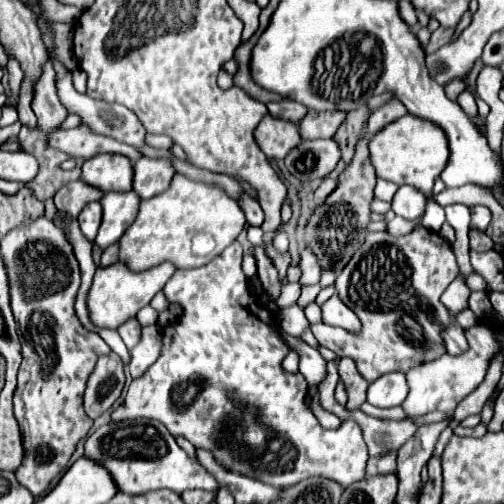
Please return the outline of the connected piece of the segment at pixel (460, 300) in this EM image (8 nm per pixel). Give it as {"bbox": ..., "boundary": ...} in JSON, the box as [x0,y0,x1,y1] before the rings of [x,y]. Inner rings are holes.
{"bbox":[442,274,470,312],"boundary":[[[458,274],[450,286],[446,288],[446,292],[442,294],[442,302],[448,306],[450,312],[460,312],[468,306],[468,294],[470,294],[470,288],[466,286],[466,280],[462,274]]]}

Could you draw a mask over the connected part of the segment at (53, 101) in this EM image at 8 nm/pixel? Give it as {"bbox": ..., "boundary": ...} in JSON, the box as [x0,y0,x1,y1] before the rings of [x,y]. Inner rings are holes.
{"bbox":[32,62,68,134],"boundary":[[[50,62],[44,66],[44,74],[36,82],[32,110],[38,118],[38,128],[44,134],[52,134],[52,132],[60,130],[60,124],[68,116],[68,110],[64,110],[64,106],[60,106],[56,82],[54,82],[54,70],[52,70]]]}

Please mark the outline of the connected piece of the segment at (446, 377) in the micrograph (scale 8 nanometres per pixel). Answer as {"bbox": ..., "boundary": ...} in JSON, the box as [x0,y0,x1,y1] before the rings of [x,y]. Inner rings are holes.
{"bbox":[402,320,502,416],"boundary":[[[494,320],[478,322],[476,326],[466,330],[466,338],[470,344],[468,352],[464,352],[460,356],[444,354],[432,362],[426,362],[426,364],[420,364],[420,366],[408,370],[406,372],[408,398],[402,402],[402,410],[408,416],[422,416],[432,410],[442,410],[446,414],[452,414],[456,404],[484,380],[488,362],[498,352],[498,342],[494,336],[496,330],[502,330],[502,326],[498,326]]]}

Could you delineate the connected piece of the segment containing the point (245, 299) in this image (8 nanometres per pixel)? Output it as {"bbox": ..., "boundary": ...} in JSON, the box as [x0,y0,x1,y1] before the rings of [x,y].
{"bbox":[112,242,368,488],"boundary":[[[232,242],[228,250],[206,266],[176,270],[166,282],[164,294],[168,300],[178,302],[184,312],[178,320],[162,328],[160,358],[130,384],[124,402],[112,412],[112,420],[158,420],[172,436],[184,436],[194,448],[210,450],[216,462],[226,470],[276,488],[288,488],[312,476],[334,480],[346,488],[364,478],[368,448],[358,424],[348,420],[336,430],[322,428],[306,404],[308,386],[304,376],[282,368],[282,360],[290,350],[280,342],[278,326],[274,326],[274,312],[250,292],[248,278],[242,272],[242,246],[238,242]]]}

